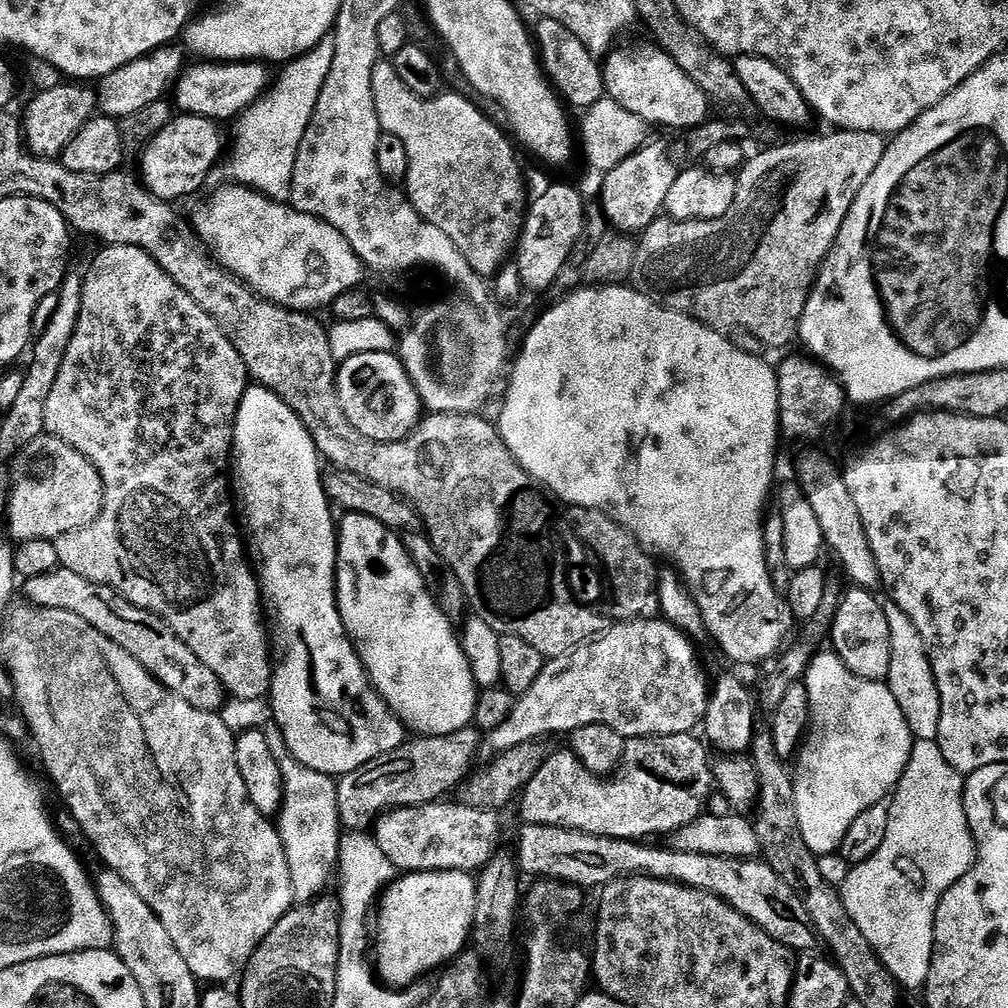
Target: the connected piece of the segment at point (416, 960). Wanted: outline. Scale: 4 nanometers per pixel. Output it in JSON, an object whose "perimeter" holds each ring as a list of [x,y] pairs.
{"perimeter":[[[409,872],[384,890],[378,904],[380,930],[374,942],[374,964],[385,985],[407,989],[407,984],[455,961],[469,947],[476,885],[477,881],[466,872]]]}

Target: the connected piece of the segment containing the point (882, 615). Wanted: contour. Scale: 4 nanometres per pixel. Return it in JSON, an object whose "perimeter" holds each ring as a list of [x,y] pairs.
{"perimeter":[[[855,586],[849,587],[849,592],[845,591],[840,598],[840,605],[836,611],[836,616],[832,620],[830,635],[832,635],[831,651],[840,656],[842,662],[858,678],[887,681],[890,674],[890,622],[885,605],[876,601],[877,597],[865,588]]]}

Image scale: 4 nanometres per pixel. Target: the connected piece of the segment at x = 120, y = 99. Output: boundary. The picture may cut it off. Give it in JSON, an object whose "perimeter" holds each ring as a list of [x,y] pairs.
{"perimeter":[[[165,46],[155,48],[134,62],[126,62],[126,66],[118,66],[110,74],[98,81],[98,108],[103,115],[111,116],[117,122],[124,122],[127,116],[136,116],[147,110],[151,104],[156,104],[164,95],[169,95],[170,89],[180,79],[185,71],[183,47]]]}

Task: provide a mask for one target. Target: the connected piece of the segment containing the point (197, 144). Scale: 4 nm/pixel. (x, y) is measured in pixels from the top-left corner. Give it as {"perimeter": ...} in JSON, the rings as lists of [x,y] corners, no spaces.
{"perimeter":[[[187,114],[177,115],[177,120],[172,120],[152,141],[148,144],[148,149],[144,152],[144,161],[140,168],[144,171],[142,183],[149,192],[152,192],[158,199],[169,202],[177,202],[183,196],[192,196],[204,184],[204,179],[212,172],[212,167],[219,165],[222,160],[220,151],[225,151],[226,140],[220,133],[221,125],[215,120],[207,120],[201,116],[190,116]]]}

